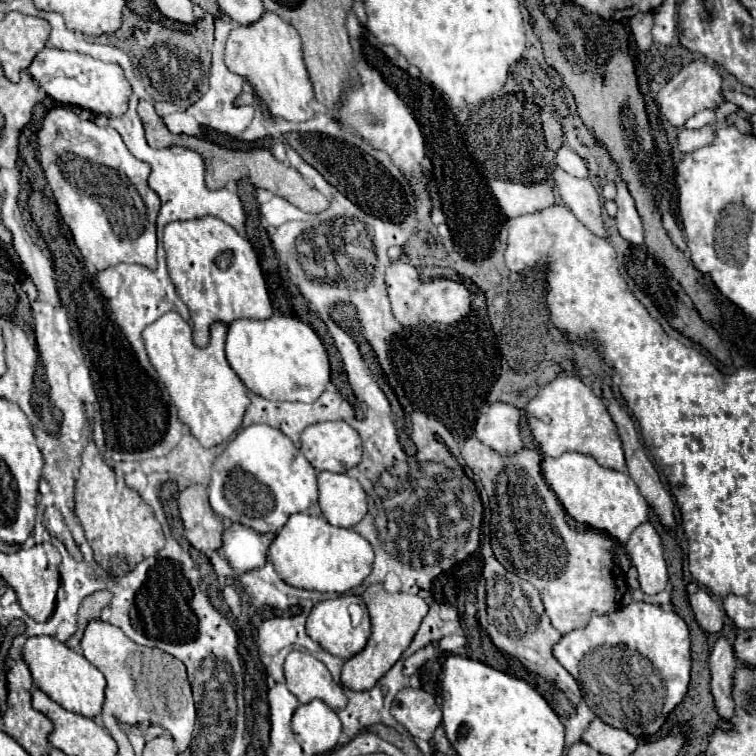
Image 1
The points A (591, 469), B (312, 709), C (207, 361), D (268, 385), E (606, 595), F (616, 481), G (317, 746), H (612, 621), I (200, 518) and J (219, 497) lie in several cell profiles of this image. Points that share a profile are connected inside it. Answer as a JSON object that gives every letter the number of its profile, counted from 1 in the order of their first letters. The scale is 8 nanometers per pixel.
{"A":1,"B":2,"C":3,"D":4,"E":5,"F":1,"G":2,"H":6,"I":7,"J":8}

